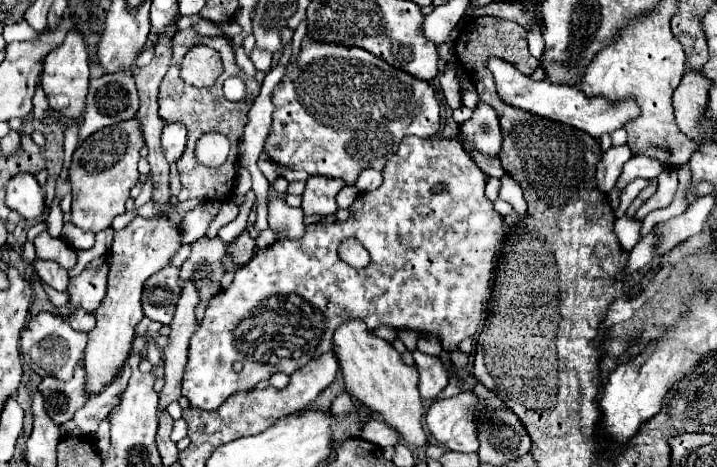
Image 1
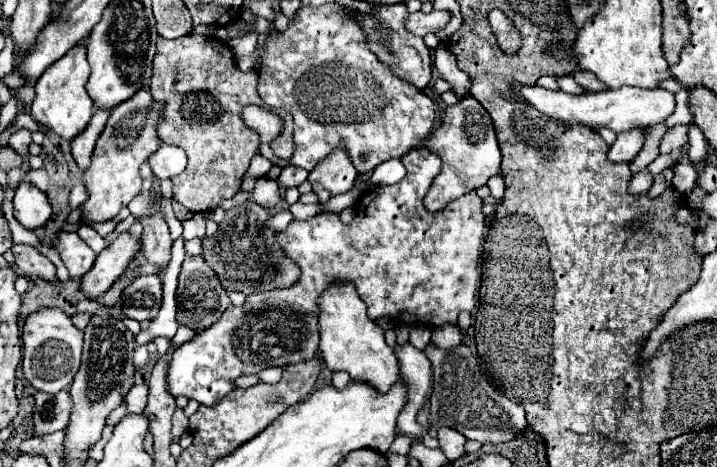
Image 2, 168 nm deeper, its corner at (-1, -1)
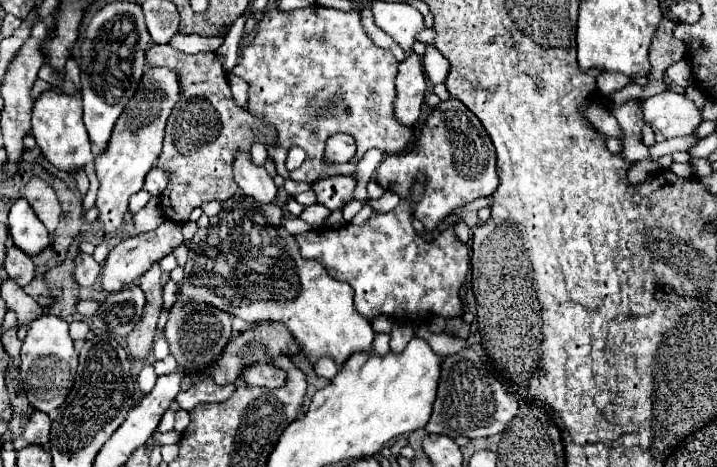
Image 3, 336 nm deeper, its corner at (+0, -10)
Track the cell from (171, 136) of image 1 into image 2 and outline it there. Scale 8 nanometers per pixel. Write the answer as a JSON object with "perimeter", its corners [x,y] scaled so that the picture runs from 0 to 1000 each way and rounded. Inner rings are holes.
{"perimeter":[[[226,306],[206,345],[209,345],[212,370],[220,375],[223,383],[237,383],[259,362],[259,328],[245,310]]]}

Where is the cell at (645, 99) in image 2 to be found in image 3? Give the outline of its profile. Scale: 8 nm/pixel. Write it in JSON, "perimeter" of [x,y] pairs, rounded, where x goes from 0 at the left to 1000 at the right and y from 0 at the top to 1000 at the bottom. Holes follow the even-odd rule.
{"perimeter":[[[939,193],[894,214],[894,231],[900,261],[905,261],[911,283],[927,296],[961,291],[978,266],[978,236],[961,210]]]}

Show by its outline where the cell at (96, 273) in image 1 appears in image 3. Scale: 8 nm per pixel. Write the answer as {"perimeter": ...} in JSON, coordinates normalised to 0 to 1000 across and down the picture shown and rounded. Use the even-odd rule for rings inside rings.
{"perimeter":[[[230,471],[225,484],[219,484],[213,497],[205,501],[194,501],[188,510],[174,510],[169,514],[149,548],[146,570],[144,570],[144,591],[141,591],[141,612],[149,625],[163,625],[177,617],[180,608],[185,608],[197,587],[202,587],[202,578],[208,578],[208,570],[213,570],[213,561],[222,561],[227,548],[238,544],[247,527],[252,527],[258,518],[255,501],[252,501],[252,484],[247,475],[236,475]]]}

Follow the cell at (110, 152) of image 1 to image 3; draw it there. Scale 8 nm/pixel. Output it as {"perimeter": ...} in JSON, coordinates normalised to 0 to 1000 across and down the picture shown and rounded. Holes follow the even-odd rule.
{"perimeter":[[[233,146],[202,150],[202,167],[197,167],[197,184],[191,188],[191,201],[180,214],[180,227],[174,227],[174,244],[169,244],[163,270],[158,274],[152,317],[132,338],[132,368],[141,390],[135,415],[135,445],[138,445],[135,475],[146,497],[160,497],[169,488],[180,424],[199,403],[199,385],[205,368],[216,355],[225,330],[230,266],[241,227],[250,214],[250,197],[252,188],[244,150],[233,150]]]}

